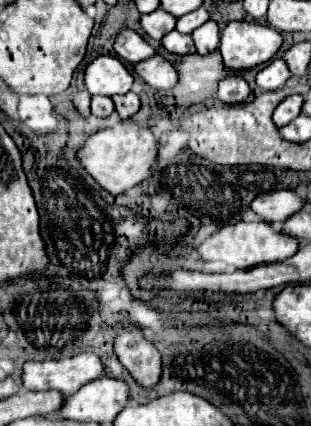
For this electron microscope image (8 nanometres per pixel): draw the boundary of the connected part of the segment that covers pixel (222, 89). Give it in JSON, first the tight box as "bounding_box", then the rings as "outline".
{"bounding_box":[217,76,251,104],"outline":[[[227,76],[219,82],[217,98],[221,102],[227,102],[227,104],[245,102],[249,98],[249,94],[251,94],[251,88],[245,82],[245,78],[241,78],[241,76]]]}

